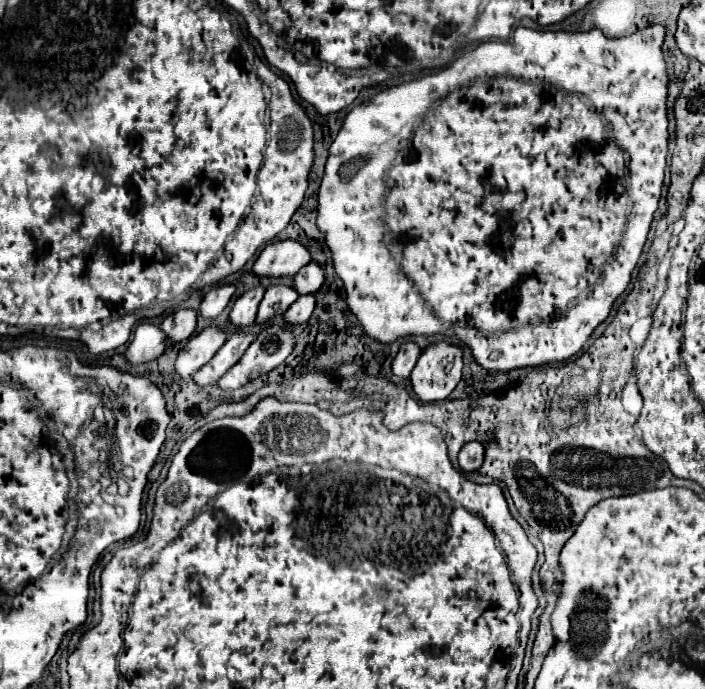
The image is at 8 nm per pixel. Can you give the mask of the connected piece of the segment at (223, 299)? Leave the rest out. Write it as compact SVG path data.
M218 284L218 286L214 286L212 290L206 292L206 296L204 296L202 304L200 304L200 314L204 318L216 318L226 308L226 304L230 302L234 292L236 292L234 284Z

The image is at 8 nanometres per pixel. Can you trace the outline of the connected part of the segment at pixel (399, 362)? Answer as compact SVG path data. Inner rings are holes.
M406 340L400 346L400 350L398 350L398 354L396 354L394 362L392 362L392 372L398 378L408 378L410 372L412 372L412 368L414 368L414 364L416 364L416 360L418 360L418 356L420 356L418 344L412 342L412 340Z

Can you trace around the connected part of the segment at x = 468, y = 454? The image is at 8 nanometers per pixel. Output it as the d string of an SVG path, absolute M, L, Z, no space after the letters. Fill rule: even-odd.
M466 442L458 454L462 470L478 470L484 462L484 446L480 442Z

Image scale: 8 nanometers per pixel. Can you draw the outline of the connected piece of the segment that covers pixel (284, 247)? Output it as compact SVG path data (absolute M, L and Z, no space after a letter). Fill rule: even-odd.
M282 240L268 244L254 262L258 276L294 276L304 264L310 262L310 252L296 240Z

